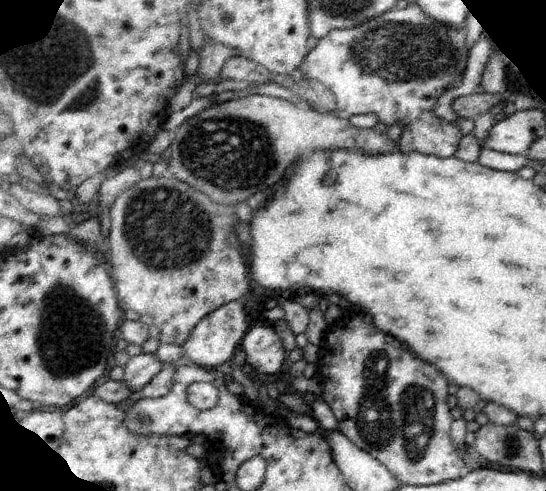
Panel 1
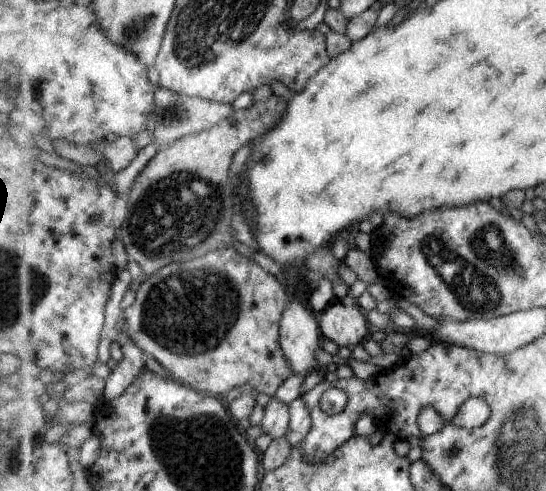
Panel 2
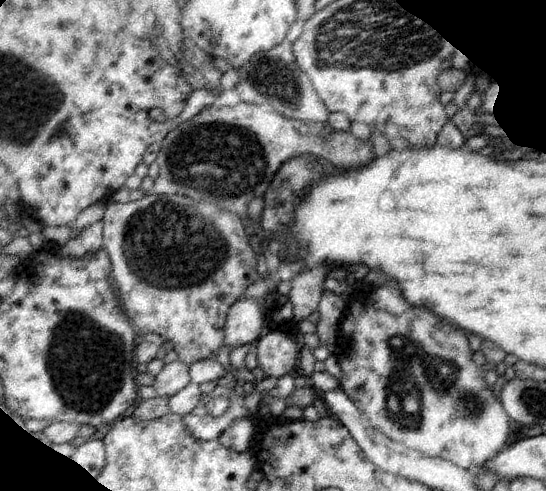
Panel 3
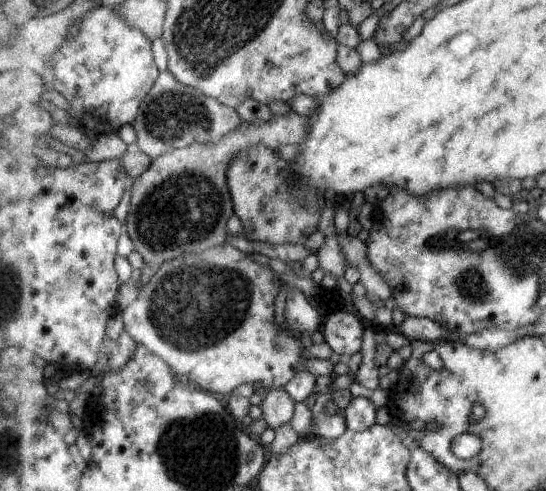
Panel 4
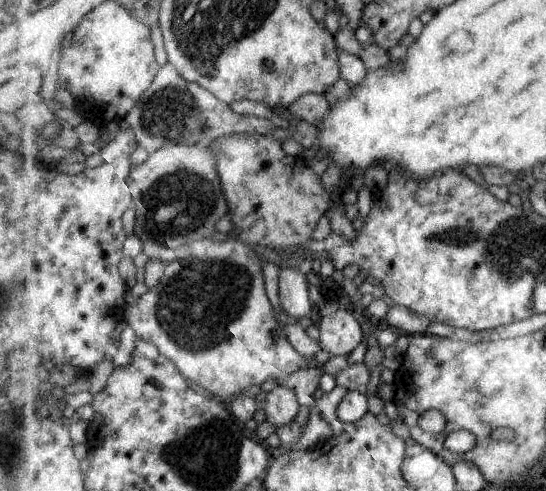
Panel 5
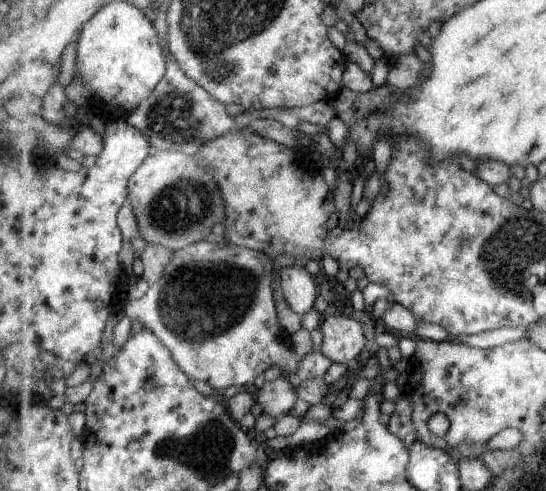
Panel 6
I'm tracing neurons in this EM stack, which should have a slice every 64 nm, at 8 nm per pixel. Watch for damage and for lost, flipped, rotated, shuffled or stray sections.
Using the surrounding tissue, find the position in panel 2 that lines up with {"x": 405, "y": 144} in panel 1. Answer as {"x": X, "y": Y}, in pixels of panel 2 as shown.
{"x": 287, "y": 80}

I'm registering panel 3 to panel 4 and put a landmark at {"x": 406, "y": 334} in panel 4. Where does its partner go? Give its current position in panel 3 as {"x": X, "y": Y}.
{"x": 322, "y": 398}

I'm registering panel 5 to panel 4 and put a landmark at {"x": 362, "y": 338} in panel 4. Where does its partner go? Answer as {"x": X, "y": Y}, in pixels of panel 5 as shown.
{"x": 358, "y": 334}

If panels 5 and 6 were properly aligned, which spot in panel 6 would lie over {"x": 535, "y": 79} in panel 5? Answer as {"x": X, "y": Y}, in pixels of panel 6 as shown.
{"x": 539, "y": 83}

